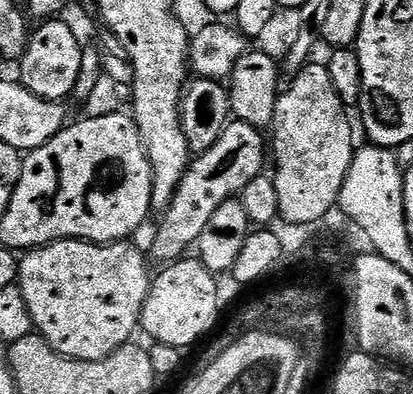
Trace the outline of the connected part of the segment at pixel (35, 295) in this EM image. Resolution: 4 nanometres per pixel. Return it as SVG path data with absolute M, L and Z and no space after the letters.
M60 239L57 243L48 243L44 247L38 247L32 250L29 250L27 254L23 256L19 260L19 278L18 278L18 288L21 293L22 298L24 298L26 309L29 311L29 315L32 318L32 326L35 328L37 332L47 341L48 344L52 347L53 351L58 352L60 355L65 355L67 359L81 359L82 361L98 361L99 359L104 359L110 353L114 353L120 347L124 346L125 343L129 342L133 338L132 334L135 331L138 331L140 327L140 314L142 313L142 309L144 308L144 302L146 301L146 297L148 296L148 289L150 286L150 274L148 275L148 263L149 260L146 258L144 260L144 255L139 251L136 247L131 247L133 244L128 241L121 241L118 243L86 243L82 239Z

